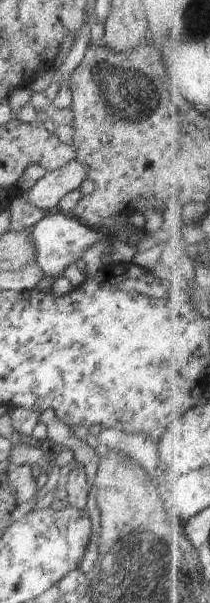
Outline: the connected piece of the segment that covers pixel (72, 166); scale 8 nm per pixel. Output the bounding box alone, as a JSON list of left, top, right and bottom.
[26,159,87,212]

